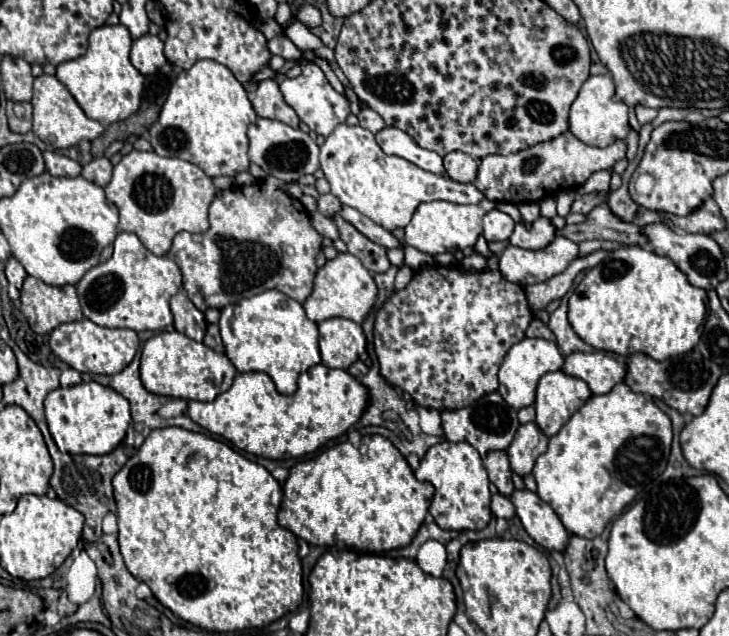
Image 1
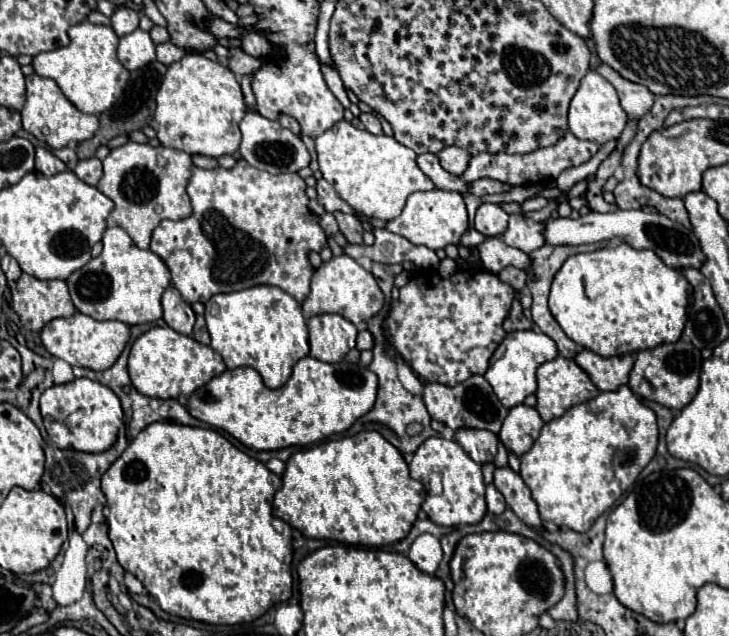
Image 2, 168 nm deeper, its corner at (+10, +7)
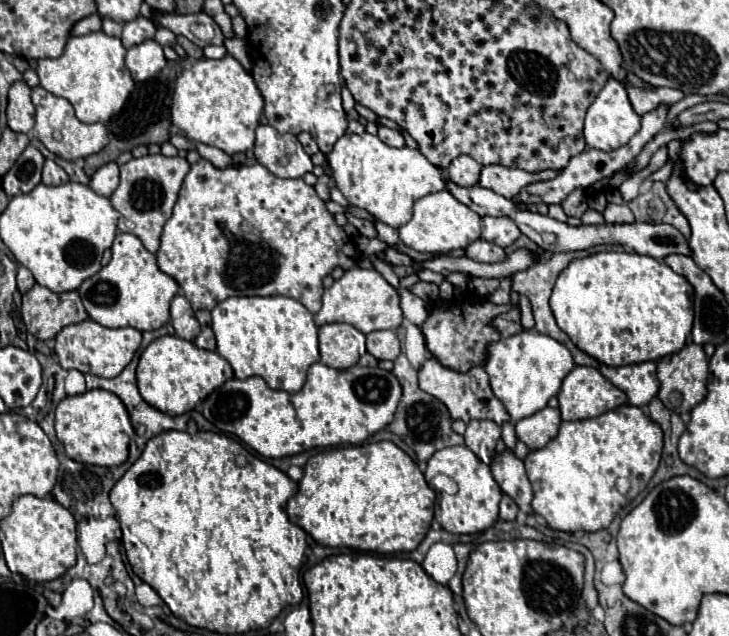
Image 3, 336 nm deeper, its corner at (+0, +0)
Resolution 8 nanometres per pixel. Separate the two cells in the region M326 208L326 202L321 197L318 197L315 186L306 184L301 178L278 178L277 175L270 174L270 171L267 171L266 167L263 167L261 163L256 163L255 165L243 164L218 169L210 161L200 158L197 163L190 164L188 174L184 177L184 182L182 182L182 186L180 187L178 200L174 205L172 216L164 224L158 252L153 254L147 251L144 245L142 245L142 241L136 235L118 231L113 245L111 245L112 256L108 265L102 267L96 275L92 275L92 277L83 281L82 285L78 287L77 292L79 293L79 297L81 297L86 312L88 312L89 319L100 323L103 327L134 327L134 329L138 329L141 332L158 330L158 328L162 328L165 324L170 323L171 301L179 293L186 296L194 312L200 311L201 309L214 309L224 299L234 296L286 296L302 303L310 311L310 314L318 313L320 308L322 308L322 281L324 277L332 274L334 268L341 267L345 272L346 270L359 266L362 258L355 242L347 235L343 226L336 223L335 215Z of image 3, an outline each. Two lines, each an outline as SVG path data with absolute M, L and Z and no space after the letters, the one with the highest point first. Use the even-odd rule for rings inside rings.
M200 158L197 163L190 164L188 174L184 177L184 182L182 182L182 186L180 187L178 200L174 205L172 216L164 224L160 247L155 254L158 268L160 268L162 273L166 273L166 275L170 275L172 279L175 279L176 283L178 283L180 293L186 296L194 312L201 309L214 309L224 299L234 296L286 296L302 303L310 311L310 314L318 313L320 308L322 308L322 281L324 277L332 274L334 268L341 267L345 272L359 266L362 258L355 242L347 235L343 226L336 223L335 215L326 208L326 202L321 197L318 197L315 186L306 184L301 178L278 178L277 175L270 174L270 171L267 171L266 167L263 167L261 163L256 163L255 165L243 164L218 169L210 161Z
M118 231L111 250L108 265L83 281L77 289L89 319L103 327L134 327L141 332L158 330L169 324L171 301L180 293L175 279L160 271L156 255L147 251L136 235Z

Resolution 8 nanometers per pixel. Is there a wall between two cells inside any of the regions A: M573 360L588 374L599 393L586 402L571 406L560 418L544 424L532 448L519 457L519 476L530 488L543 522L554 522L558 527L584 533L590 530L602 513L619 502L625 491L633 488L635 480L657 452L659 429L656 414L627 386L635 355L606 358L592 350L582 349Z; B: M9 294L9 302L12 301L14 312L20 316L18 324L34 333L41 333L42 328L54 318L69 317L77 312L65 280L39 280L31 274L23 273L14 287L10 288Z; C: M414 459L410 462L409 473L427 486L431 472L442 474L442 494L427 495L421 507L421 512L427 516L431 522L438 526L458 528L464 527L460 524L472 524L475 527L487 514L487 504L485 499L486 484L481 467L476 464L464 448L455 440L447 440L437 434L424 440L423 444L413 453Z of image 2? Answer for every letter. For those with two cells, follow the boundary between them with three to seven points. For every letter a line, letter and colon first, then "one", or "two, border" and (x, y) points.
A: two, border (626, 384), (624, 383), (614, 390), (599, 391)
B: one
C: one

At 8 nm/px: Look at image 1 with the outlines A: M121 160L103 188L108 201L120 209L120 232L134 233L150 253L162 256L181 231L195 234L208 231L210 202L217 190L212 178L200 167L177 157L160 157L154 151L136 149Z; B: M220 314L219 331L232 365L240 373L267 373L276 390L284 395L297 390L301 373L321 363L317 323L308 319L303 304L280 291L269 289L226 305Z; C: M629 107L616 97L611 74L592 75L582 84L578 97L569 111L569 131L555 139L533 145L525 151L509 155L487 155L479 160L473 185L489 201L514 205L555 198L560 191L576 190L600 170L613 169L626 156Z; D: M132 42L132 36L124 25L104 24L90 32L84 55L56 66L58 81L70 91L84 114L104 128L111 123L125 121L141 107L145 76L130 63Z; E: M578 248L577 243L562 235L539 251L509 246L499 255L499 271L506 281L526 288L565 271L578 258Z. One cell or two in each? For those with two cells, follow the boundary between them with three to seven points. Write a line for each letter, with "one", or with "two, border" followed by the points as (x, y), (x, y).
A: one
B: one
C: two, border (569, 132), (592, 146), (603, 147), (618, 140), (624, 141)
D: one
E: one

